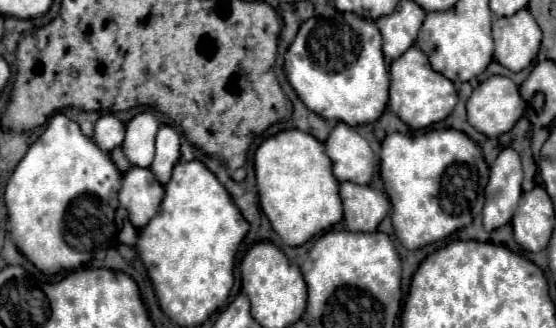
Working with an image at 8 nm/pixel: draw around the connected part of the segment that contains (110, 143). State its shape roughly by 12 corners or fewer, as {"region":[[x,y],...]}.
{"region":[[112,113],[96,121],[94,141],[110,153],[122,145],[124,123]]}

